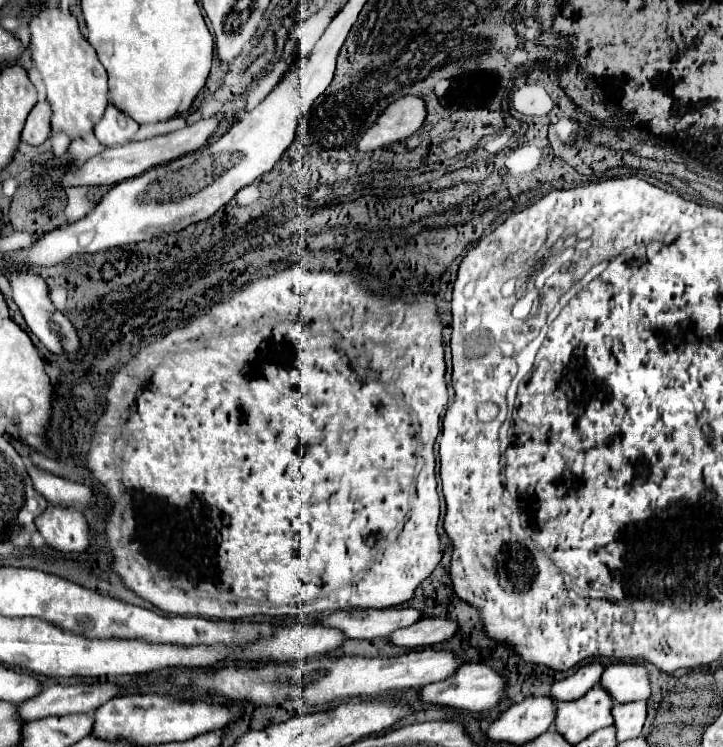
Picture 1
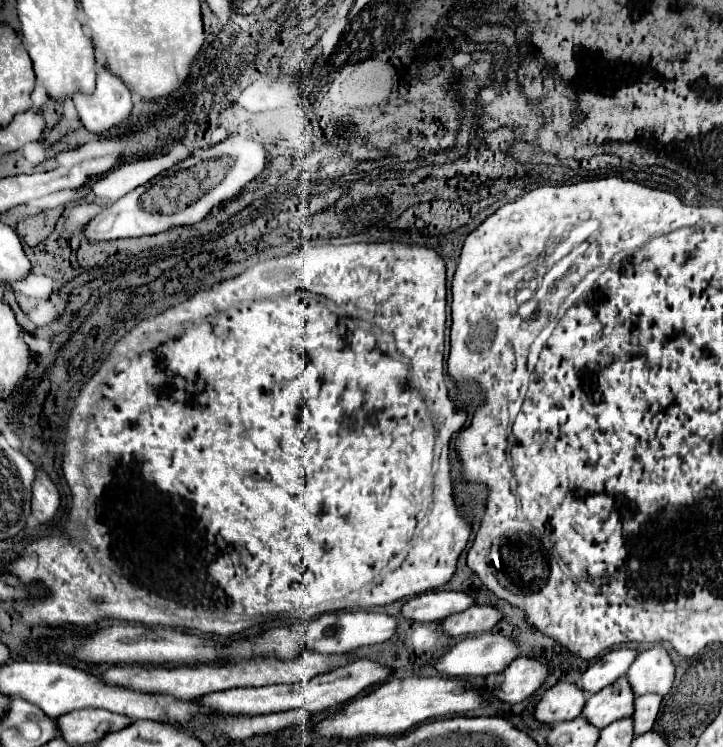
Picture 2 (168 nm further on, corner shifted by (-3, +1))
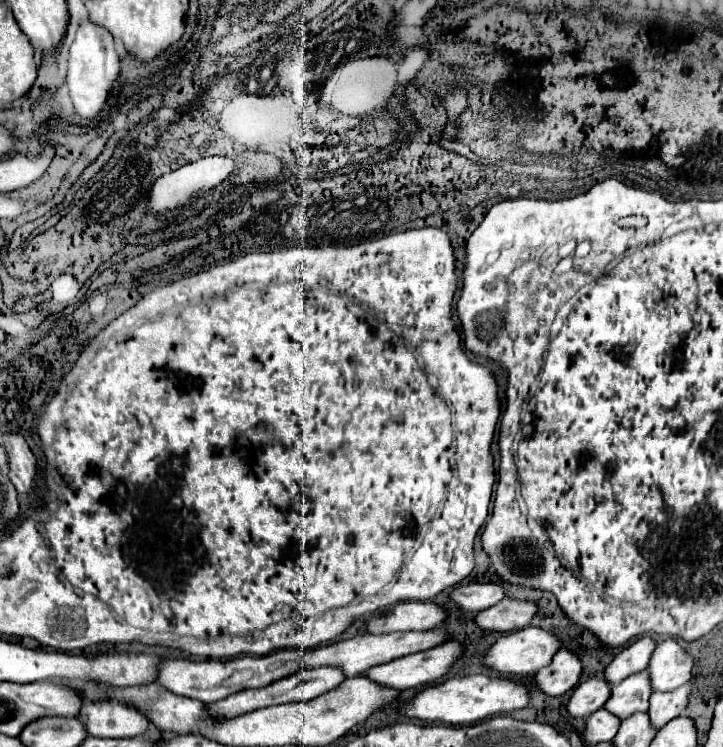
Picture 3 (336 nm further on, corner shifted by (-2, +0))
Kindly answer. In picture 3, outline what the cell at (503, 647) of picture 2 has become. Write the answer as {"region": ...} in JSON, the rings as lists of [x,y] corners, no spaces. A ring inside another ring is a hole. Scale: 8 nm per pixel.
{"region":[[[525,627],[501,637],[485,655],[485,665],[503,675],[535,673],[555,657],[563,643],[541,627]]]}

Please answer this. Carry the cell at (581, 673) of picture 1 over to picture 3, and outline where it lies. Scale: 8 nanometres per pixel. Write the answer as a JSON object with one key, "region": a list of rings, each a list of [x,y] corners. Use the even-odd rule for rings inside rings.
{"region":[[[639,637],[629,647],[625,647],[619,655],[615,655],[611,665],[603,673],[605,679],[609,683],[621,683],[629,675],[647,669],[647,663],[649,663],[655,647],[657,647],[657,643],[651,637]]]}

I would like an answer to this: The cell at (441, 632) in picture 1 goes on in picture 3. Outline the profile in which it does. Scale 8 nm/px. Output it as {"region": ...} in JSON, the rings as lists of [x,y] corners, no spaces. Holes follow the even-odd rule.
{"region":[[[505,597],[497,605],[477,613],[477,625],[485,631],[517,631],[531,623],[535,617],[537,603],[525,599]]]}

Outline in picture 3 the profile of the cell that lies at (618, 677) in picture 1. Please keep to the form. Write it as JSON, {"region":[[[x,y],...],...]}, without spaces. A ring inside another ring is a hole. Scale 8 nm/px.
{"region":[[[665,639],[657,645],[651,663],[651,687],[655,691],[673,691],[691,679],[693,655],[689,655],[675,639]]]}

